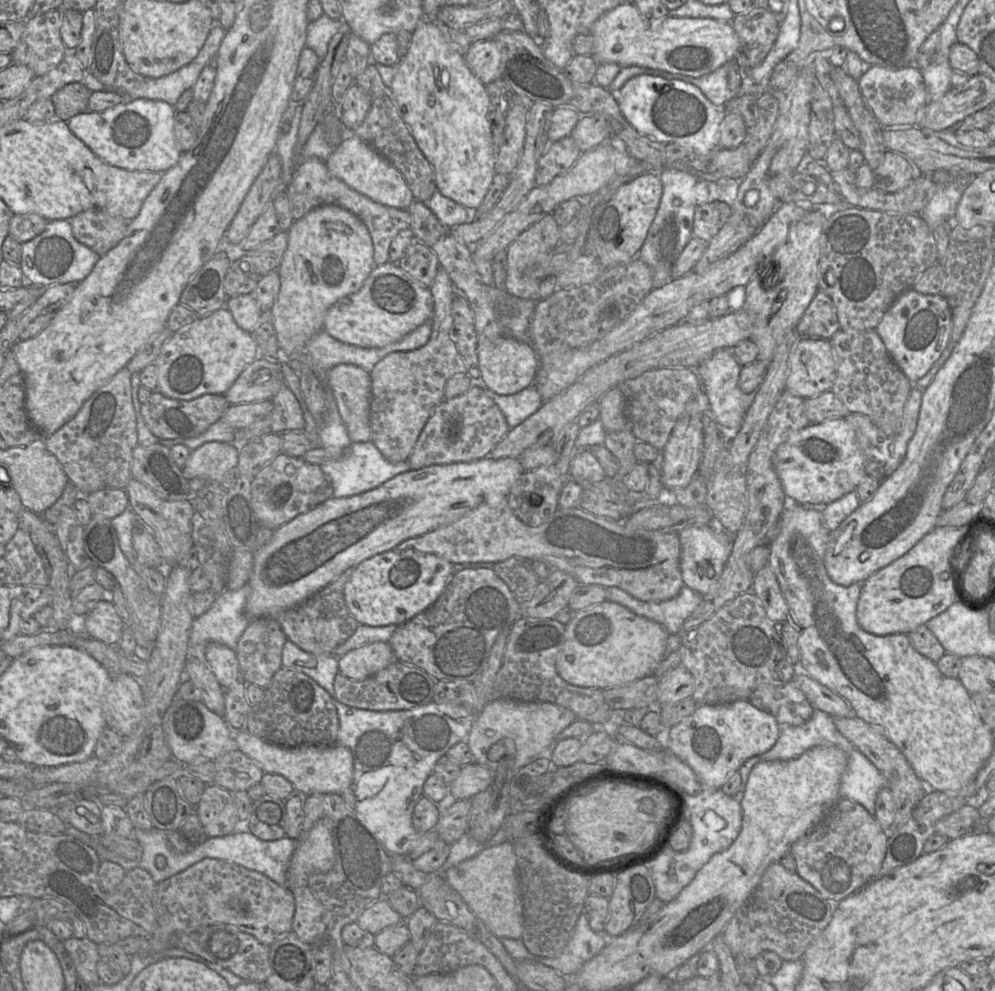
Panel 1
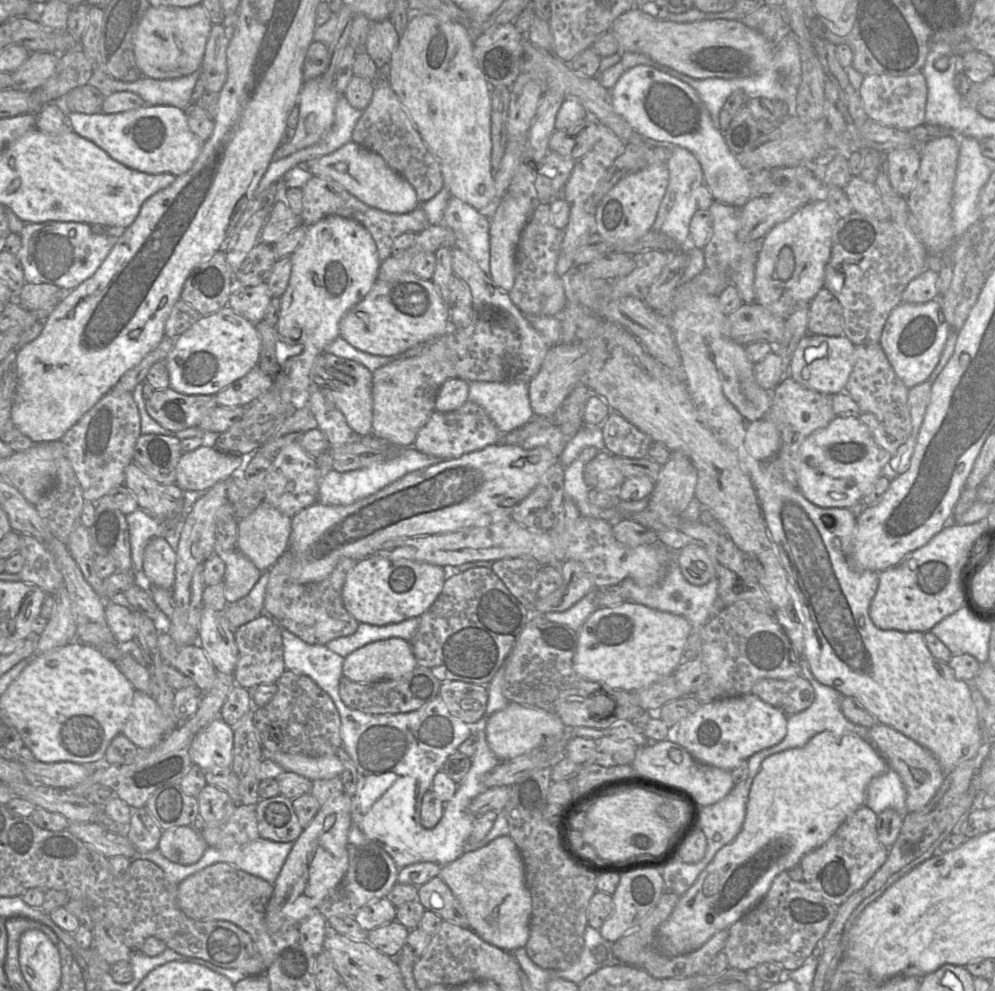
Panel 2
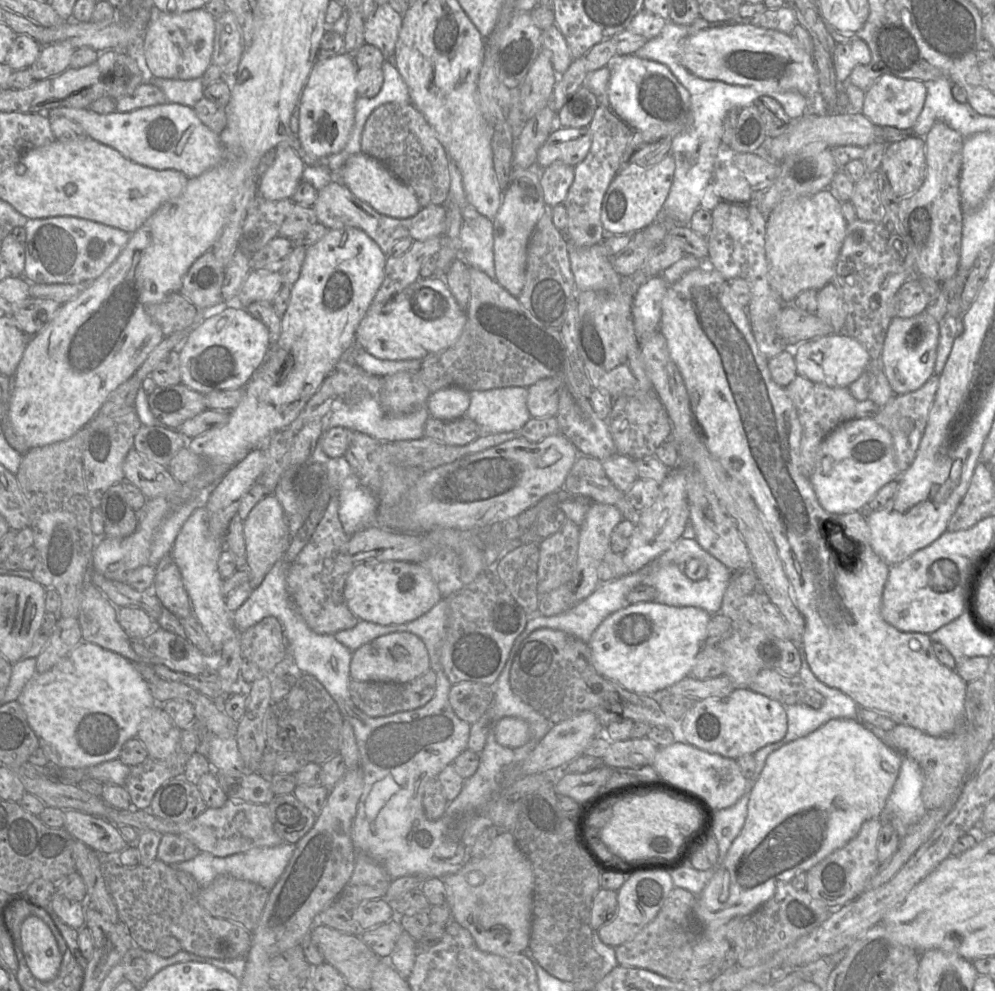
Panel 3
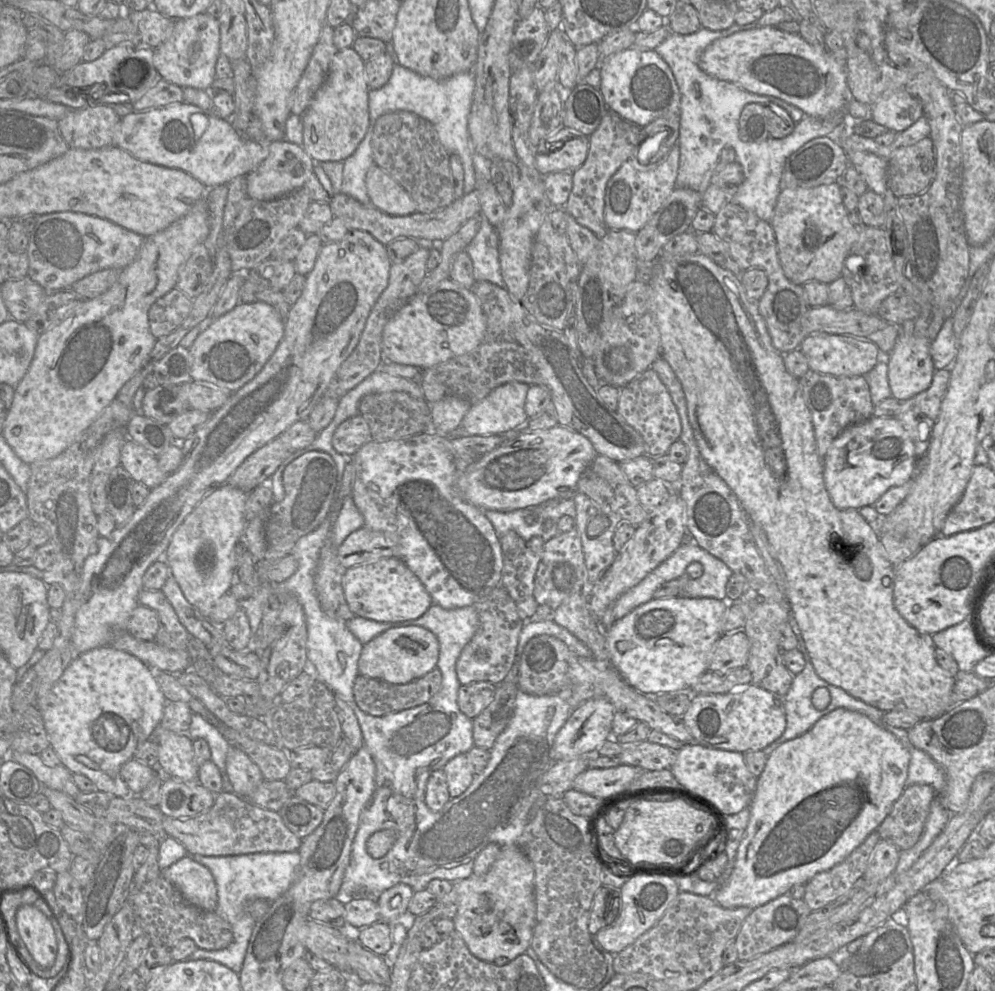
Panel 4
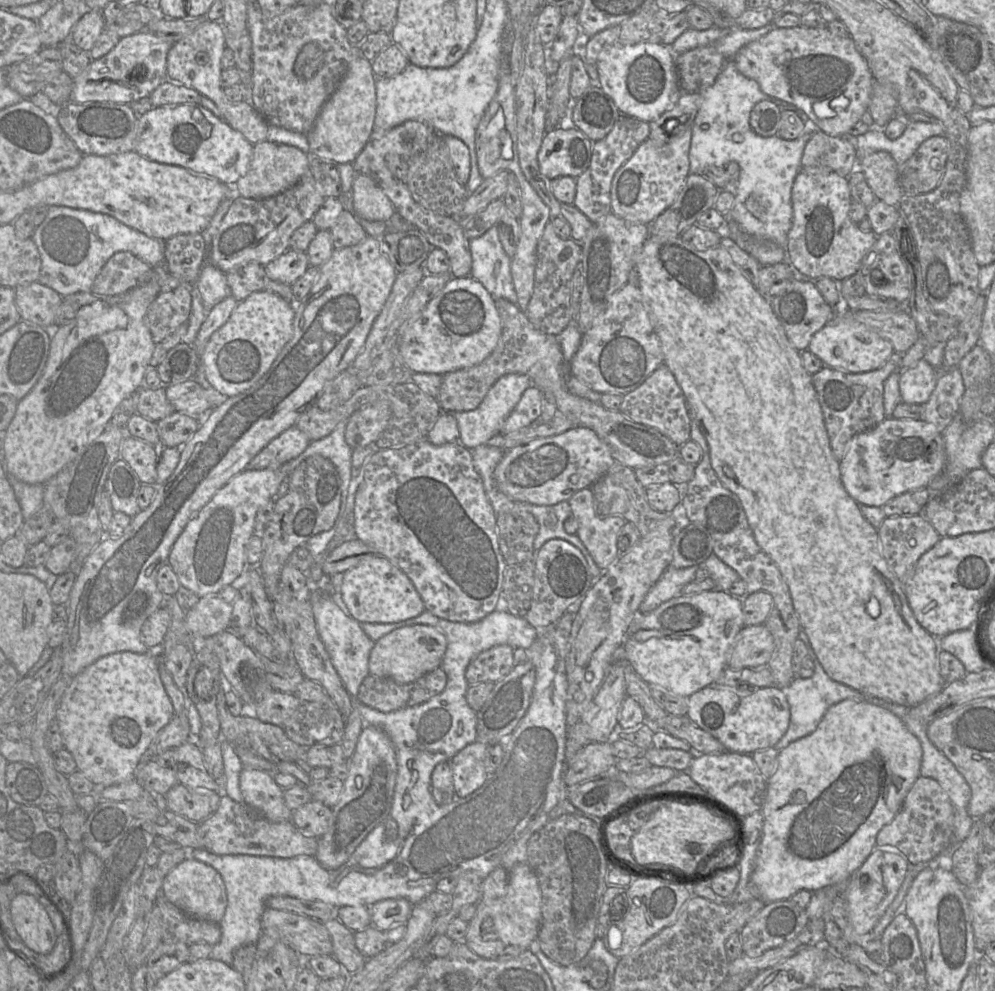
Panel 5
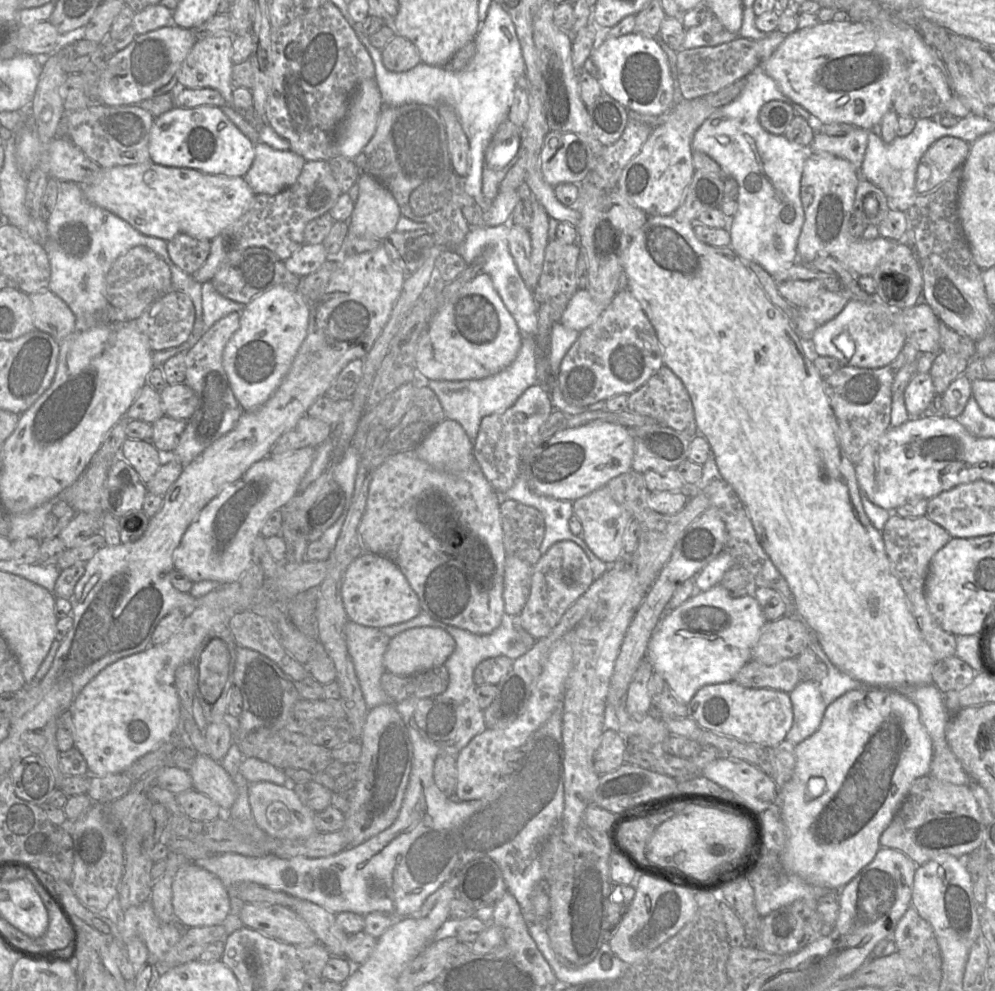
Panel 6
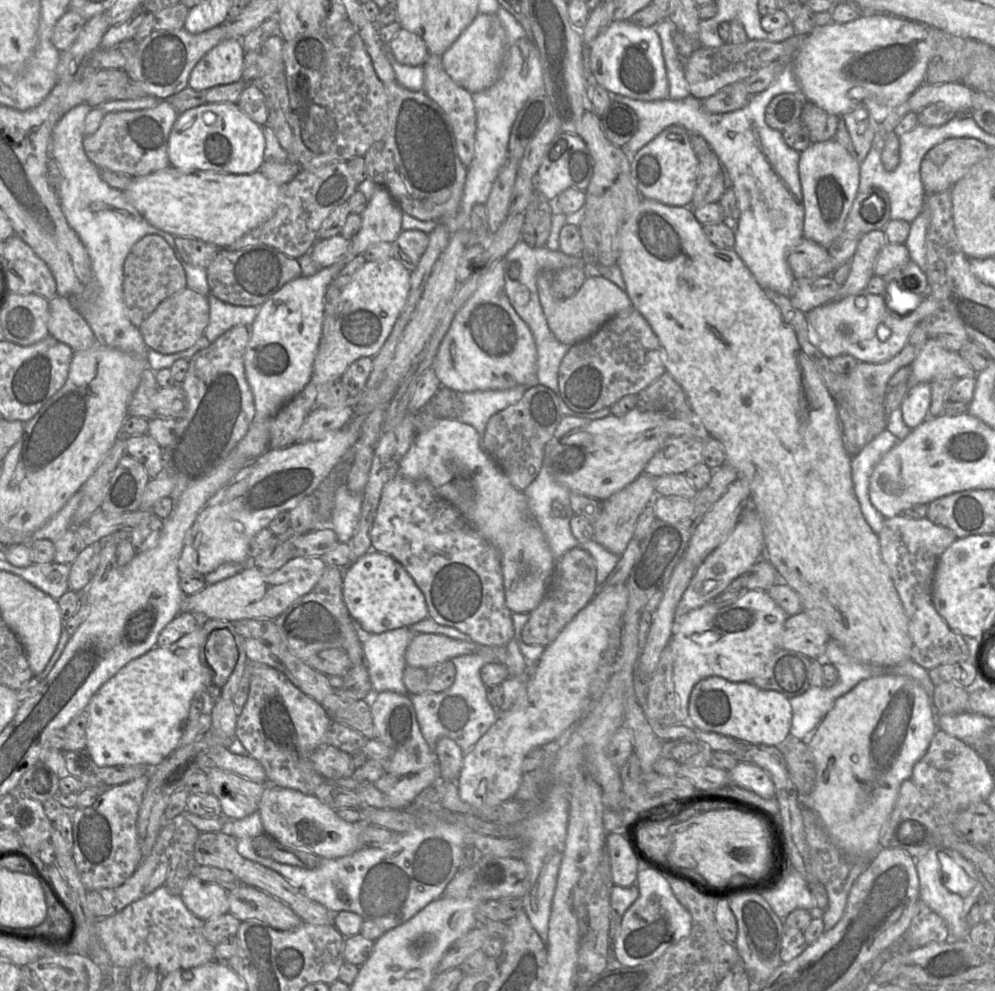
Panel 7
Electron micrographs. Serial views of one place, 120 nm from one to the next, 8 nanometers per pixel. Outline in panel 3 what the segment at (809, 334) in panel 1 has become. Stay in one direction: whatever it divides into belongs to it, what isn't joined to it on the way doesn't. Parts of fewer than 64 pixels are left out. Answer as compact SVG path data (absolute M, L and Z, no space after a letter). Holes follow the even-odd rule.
M833 283L817 292L816 315L832 326L835 333L844 332L847 312L844 300Z

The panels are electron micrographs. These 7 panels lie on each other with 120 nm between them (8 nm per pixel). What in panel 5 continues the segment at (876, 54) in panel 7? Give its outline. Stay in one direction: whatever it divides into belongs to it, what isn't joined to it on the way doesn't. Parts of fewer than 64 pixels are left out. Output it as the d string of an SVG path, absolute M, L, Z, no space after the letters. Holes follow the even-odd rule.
M801 25L790 28L776 27L761 38L740 48L734 58L729 61L734 63L742 75L756 81L765 94L801 109L819 131L832 137L847 137L851 128L861 121L871 101L874 77L867 61L850 35L837 36L826 26L820 28L808 28Z

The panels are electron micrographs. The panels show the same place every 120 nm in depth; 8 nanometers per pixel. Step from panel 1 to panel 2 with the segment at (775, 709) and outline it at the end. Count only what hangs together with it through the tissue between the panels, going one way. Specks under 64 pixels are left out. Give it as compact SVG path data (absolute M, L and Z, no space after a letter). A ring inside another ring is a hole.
M801 675L790 679L761 679L754 684L751 693L778 708L786 716L807 709L815 699L813 687Z

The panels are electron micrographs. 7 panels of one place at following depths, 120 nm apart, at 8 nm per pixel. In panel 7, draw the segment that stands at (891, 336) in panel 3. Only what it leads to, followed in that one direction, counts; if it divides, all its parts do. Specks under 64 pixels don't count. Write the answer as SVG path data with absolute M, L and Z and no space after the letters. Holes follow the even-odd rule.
M919 383L908 388L901 409L904 422L911 429L919 426L929 417L931 405L931 384Z

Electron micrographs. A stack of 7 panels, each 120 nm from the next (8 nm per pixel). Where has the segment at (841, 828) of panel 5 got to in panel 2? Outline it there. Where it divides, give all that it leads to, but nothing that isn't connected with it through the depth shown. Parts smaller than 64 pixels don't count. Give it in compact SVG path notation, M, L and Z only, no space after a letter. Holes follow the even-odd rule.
M823 731L815 735L800 748L794 748L772 754L762 761L761 767L755 776L746 805L746 815L741 831L729 844L723 846L714 856L713 860L700 873L691 888L680 896L679 901L671 915L660 925L655 936L656 949L667 956L677 956L692 952L703 945L715 933L728 929L753 907L755 907L767 894L774 878L782 871L799 864L804 855L823 845L857 808L865 805L867 788L870 782L888 769L888 765L870 740L857 734L836 735L831 731Z

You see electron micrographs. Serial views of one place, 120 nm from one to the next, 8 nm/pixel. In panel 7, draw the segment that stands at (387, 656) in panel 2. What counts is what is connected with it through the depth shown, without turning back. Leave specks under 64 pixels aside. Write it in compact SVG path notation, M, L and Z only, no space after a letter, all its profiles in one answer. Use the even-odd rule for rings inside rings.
M417 633L415 634L414 638L412 639L412 641L410 642L410 644L406 649L405 662L407 667L429 667L447 660L452 660L453 658L460 655L478 653L483 647L489 646L477 644L476 642L473 641L452 639L440 634Z

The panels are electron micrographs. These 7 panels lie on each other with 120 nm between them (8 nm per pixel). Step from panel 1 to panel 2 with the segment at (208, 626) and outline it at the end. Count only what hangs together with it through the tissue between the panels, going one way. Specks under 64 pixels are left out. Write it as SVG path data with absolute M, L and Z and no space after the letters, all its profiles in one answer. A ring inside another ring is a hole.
M263 572L248 595L233 603L227 602L221 614L233 631L263 613L268 582L269 572Z

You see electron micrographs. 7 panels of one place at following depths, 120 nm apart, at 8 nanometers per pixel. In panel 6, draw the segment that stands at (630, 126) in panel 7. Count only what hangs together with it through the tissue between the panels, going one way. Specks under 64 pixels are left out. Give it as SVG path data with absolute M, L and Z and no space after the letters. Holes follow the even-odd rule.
M605 93L586 106L596 138L604 146L614 144L629 120L628 109Z

